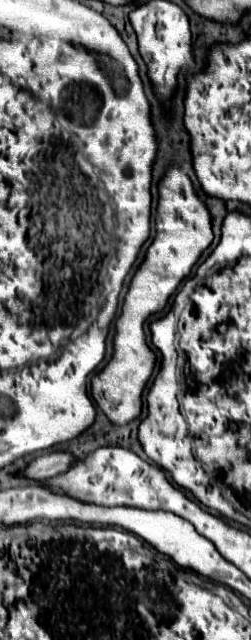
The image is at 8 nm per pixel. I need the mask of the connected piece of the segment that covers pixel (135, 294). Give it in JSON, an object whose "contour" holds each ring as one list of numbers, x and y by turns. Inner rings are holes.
{"contour":[[166,168,158,182,158,208,156,208,156,238,146,252,136,276,132,278,126,294,122,314,116,320,114,356,95,373,90,382,90,394,96,406,106,414,112,424,128,424,142,412,142,390,154,370,154,352,144,338,144,322,152,312,160,312,168,298,174,294,182,278,186,278,192,266,198,262,202,250,214,240,212,218,208,206,198,198,192,180,178,168]]}

